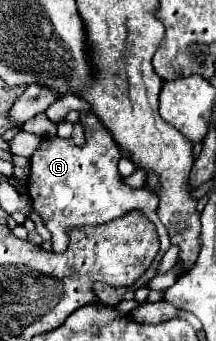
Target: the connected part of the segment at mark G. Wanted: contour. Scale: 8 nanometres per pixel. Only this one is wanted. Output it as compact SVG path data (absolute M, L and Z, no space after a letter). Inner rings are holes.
M82 114L82 124L86 128L84 146L76 146L72 140L64 140L60 136L44 136L38 150L30 158L28 194L32 198L32 208L40 214L46 228L50 230L52 250L56 253L66 251L69 244L68 230L72 226L104 224L124 216L128 210L138 208L154 222L160 236L160 250L152 262L152 270L158 270L164 252L170 248L168 230L158 218L160 198L150 190L134 190L122 182L118 172L120 152L96 116Z

